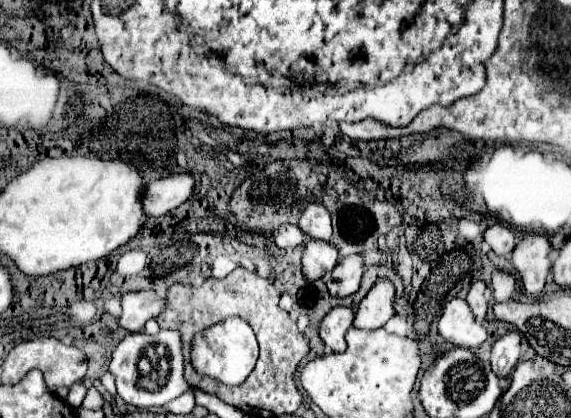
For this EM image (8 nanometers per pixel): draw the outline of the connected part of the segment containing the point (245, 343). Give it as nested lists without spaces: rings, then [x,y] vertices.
[[[227,318],[213,328],[207,328],[203,332],[197,332],[193,336],[193,346],[191,346],[191,366],[195,372],[209,376],[219,382],[237,386],[245,381],[249,372],[255,368],[259,356],[259,346],[255,332],[243,318]]]

